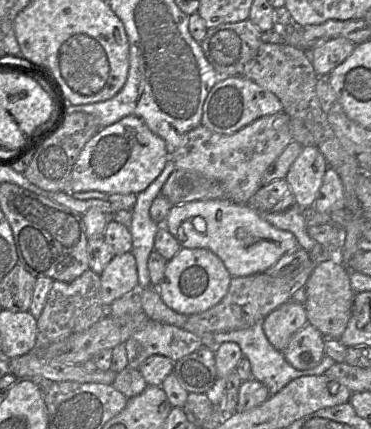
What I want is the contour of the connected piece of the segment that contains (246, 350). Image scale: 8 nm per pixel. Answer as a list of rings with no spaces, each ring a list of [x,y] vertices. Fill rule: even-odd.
[[[263,321],[257,322],[254,326],[243,330],[213,333],[216,346],[223,342],[235,342],[239,345],[243,356],[246,357],[251,365],[252,378],[263,383],[269,390],[270,395],[274,395],[282,390],[292,380],[303,376],[319,376],[324,375],[325,372],[335,363],[335,361],[328,356],[324,356],[322,361],[316,367],[309,370],[297,370],[290,365],[283,353],[276,350],[267,339],[263,329]]]

